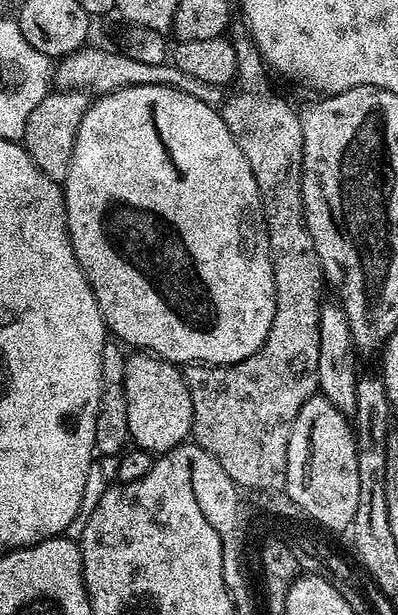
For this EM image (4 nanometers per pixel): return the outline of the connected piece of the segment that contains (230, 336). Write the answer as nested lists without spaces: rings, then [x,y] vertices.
[[[162,85],[123,87],[99,96],[89,102],[88,111],[82,117],[82,125],[78,125],[70,169],[63,181],[62,190],[64,208],[68,214],[68,236],[76,260],[88,278],[104,315],[104,326],[111,334],[113,331],[122,342],[129,343],[132,349],[151,353],[157,359],[177,365],[227,367],[242,362],[263,345],[276,312],[276,274],[272,268],[274,256],[254,173],[230,129],[226,129],[223,114],[213,104],[203,103],[198,101],[198,97],[190,97],[178,89]]]

